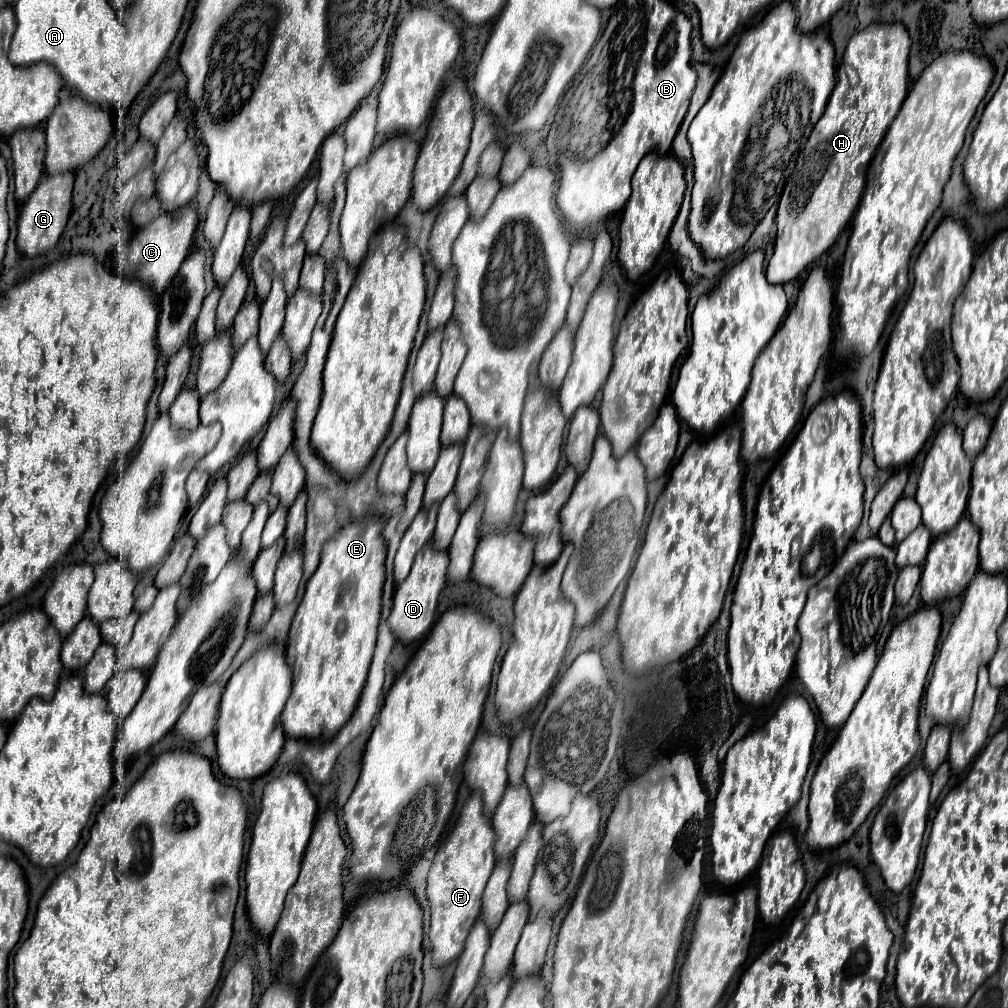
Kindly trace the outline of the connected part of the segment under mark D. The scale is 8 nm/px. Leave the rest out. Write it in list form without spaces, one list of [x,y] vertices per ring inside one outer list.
[[[429,544],[415,556],[413,568],[407,576],[405,582],[401,582],[395,590],[395,598],[393,598],[393,610],[389,614],[389,626],[393,630],[393,634],[401,640],[401,642],[413,642],[419,640],[427,634],[427,630],[431,628],[433,620],[435,620],[435,608],[437,608],[437,600],[439,594],[445,586],[445,574],[447,574],[447,566],[449,566],[449,556],[447,552],[435,552]]]

